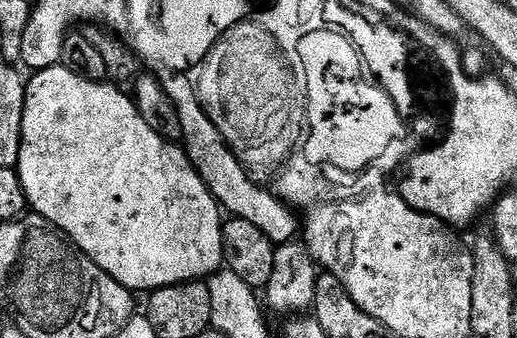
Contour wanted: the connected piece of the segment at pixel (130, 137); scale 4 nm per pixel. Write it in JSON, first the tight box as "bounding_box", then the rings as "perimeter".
{"bounding_box":[16,63,224,295],"perimeter":[[[61,63],[39,68],[35,73],[38,74],[26,81],[22,142],[16,166],[18,178],[26,192],[29,208],[37,216],[52,222],[60,232],[65,233],[80,252],[88,255],[88,259],[92,259],[92,263],[96,263],[96,267],[100,267],[105,273],[112,275],[112,279],[116,279],[116,283],[120,283],[125,289],[137,291],[139,294],[142,292],[142,295],[149,294],[160,287],[206,279],[221,270],[224,265],[222,260],[224,213],[218,200],[210,193],[209,184],[191,163],[185,148],[181,144],[165,141],[160,135],[156,135],[156,131],[152,131],[152,127],[148,127],[148,123],[144,123],[144,115],[140,115],[140,111],[134,105],[133,96],[119,86],[106,81],[89,81],[76,75]]]}

